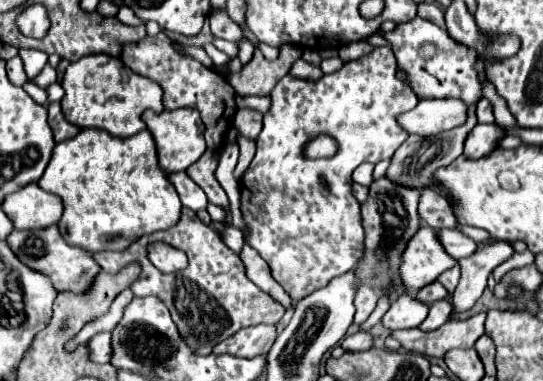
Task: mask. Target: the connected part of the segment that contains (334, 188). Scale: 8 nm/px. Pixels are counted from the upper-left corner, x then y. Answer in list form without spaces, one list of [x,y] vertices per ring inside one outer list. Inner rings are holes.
[[[380,46],[380,48],[374,48],[370,54],[358,58],[358,60],[352,60],[352,62],[346,62],[338,72],[334,74],[324,74],[320,80],[316,82],[306,82],[306,80],[296,80],[292,76],[284,76],[276,88],[270,92],[270,98],[272,98],[272,106],[270,110],[264,114],[264,128],[256,140],[256,156],[252,160],[252,164],[248,166],[248,170],[244,172],[242,180],[240,180],[240,210],[242,210],[242,218],[246,222],[246,234],[244,234],[244,240],[248,246],[252,246],[270,266],[272,270],[272,276],[274,280],[292,296],[292,300],[302,300],[304,296],[308,296],[310,292],[318,290],[320,286],[326,286],[328,280],[348,272],[348,270],[354,270],[356,264],[362,260],[364,256],[364,228],[362,228],[362,222],[360,222],[360,204],[358,200],[352,196],[352,172],[354,168],[358,168],[362,162],[380,162],[384,158],[390,158],[398,146],[408,138],[408,134],[398,126],[396,122],[396,116],[400,112],[406,112],[406,110],[412,110],[416,104],[418,104],[418,96],[402,82],[396,78],[396,58],[392,54],[392,50],[388,46]],[[318,134],[330,134],[338,140],[340,144],[340,150],[334,158],[328,158],[328,160],[308,160],[302,156],[302,148],[304,144],[318,136]]]

